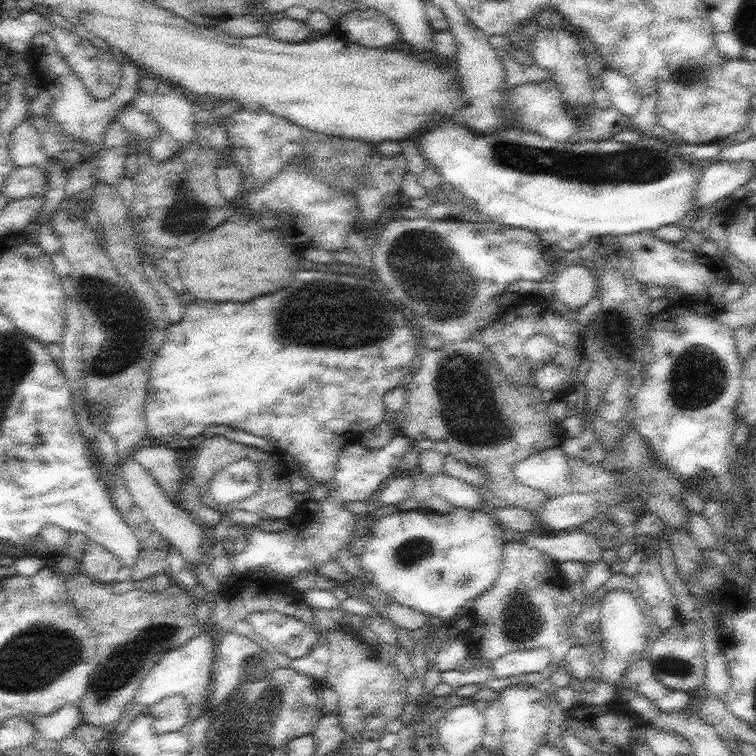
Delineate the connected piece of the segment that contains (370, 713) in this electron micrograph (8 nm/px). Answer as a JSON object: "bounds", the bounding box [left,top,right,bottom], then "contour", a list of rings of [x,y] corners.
{"bounds":[324,628,409,749],"contour":[[[351,628],[330,629],[327,632],[330,658],[324,680],[337,694],[337,714],[346,732],[340,743],[342,749],[361,738],[364,743],[375,738],[375,732],[386,729],[394,719],[399,719],[408,698],[409,679],[393,662],[383,662],[378,657],[377,646],[367,642],[362,634]]]}

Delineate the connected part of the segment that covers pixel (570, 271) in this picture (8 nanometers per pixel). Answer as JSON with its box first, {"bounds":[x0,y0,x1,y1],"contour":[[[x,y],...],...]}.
{"bounds":[555,265,599,312],"contour":[[[570,265],[557,271],[555,295],[559,305],[565,304],[570,311],[579,312],[590,300],[599,295],[599,276],[592,265]]]}

